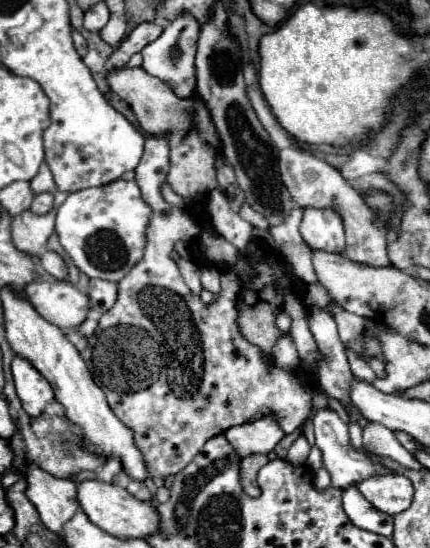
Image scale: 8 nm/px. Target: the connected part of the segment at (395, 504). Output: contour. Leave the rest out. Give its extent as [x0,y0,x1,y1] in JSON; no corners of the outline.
[356,475,414,515]

